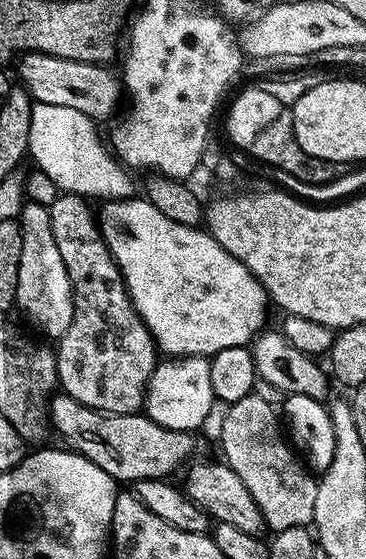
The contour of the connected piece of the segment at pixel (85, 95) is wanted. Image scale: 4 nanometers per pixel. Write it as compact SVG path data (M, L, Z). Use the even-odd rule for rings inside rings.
M39 51L25 52L17 63L17 82L26 88L33 102L78 109L80 113L86 114L88 118L95 121L101 121L105 115L112 114L118 107L118 98L123 98L124 95L119 76L115 72L113 75L109 71L111 68L106 65L72 61Z

